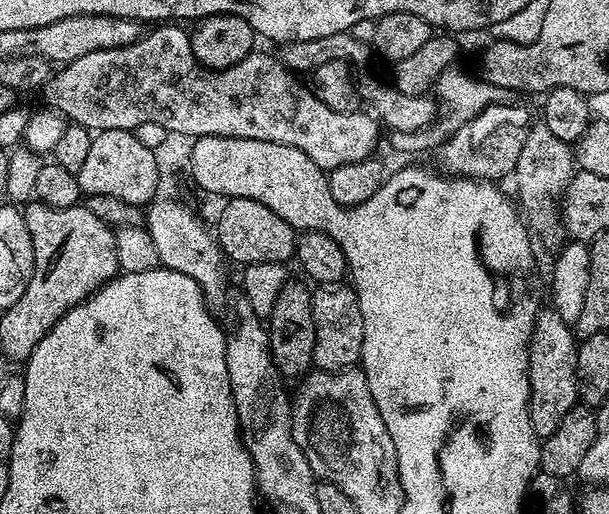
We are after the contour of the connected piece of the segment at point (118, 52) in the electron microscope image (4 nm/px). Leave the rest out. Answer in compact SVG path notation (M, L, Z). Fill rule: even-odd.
M159 23L142 34L139 40L125 47L113 47L109 51L89 51L81 59L73 59L62 66L45 86L51 96L50 104L64 118L84 129L134 130L141 123L161 123L168 134L180 133L183 137L244 137L258 141L276 141L289 147L297 147L317 163L324 171L341 167L345 163L357 163L372 156L379 141L381 125L370 112L342 113L325 107L310 88L302 85L292 70L283 66L278 56L253 51L241 63L228 69L205 69L193 55L191 34L182 24Z

